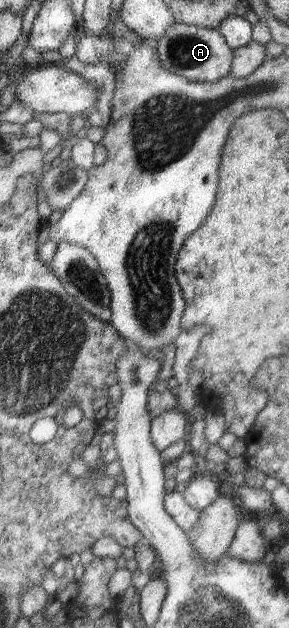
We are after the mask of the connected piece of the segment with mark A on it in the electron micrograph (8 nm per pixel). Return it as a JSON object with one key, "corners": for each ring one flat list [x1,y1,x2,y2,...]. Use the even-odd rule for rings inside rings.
{"corners":[[183,22,172,24,165,30,165,35,156,40,154,49,163,68,191,82,217,82,230,74,234,57,234,49,226,44,219,30]]}

